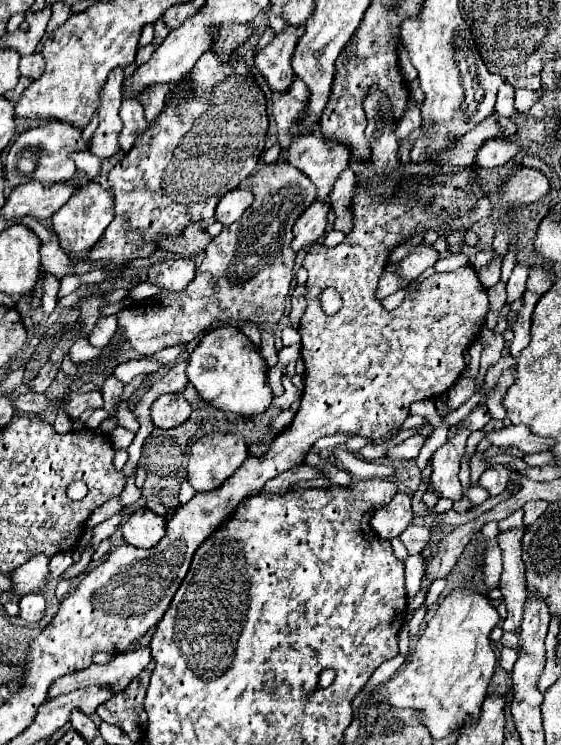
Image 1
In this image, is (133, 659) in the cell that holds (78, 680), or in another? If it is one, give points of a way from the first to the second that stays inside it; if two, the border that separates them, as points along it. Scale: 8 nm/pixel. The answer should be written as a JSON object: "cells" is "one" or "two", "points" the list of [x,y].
{"cells":"one","points":[[105,676]]}

